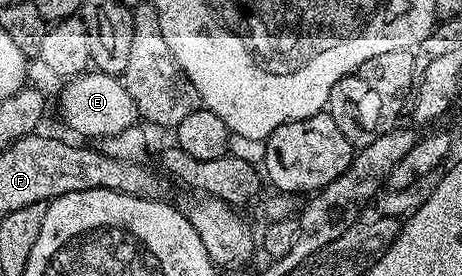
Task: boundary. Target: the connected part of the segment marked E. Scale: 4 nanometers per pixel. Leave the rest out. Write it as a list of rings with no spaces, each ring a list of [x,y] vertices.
[[[84,72],[75,78],[66,79],[62,86],[63,91],[59,94],[59,114],[73,133],[83,137],[80,139],[102,140],[117,136],[117,132],[125,132],[125,128],[136,125],[133,98],[129,96],[129,92],[125,92],[122,81],[116,75]]]

